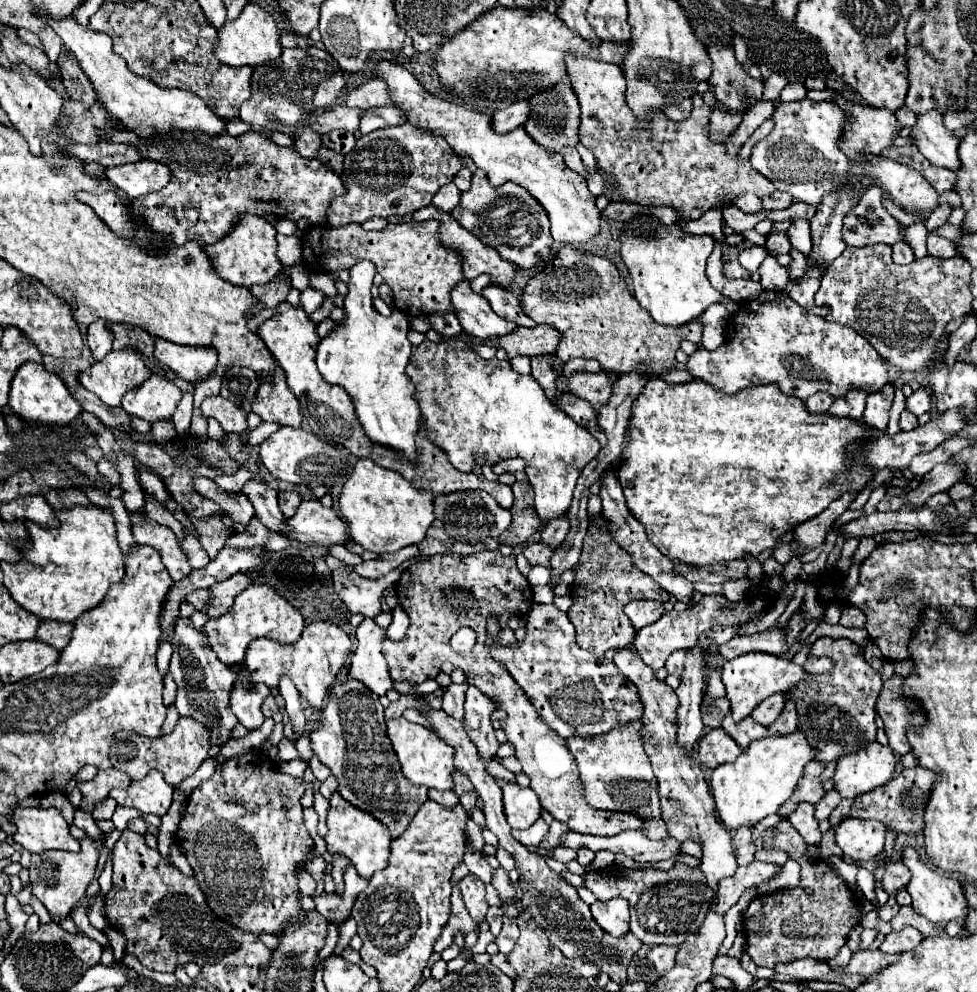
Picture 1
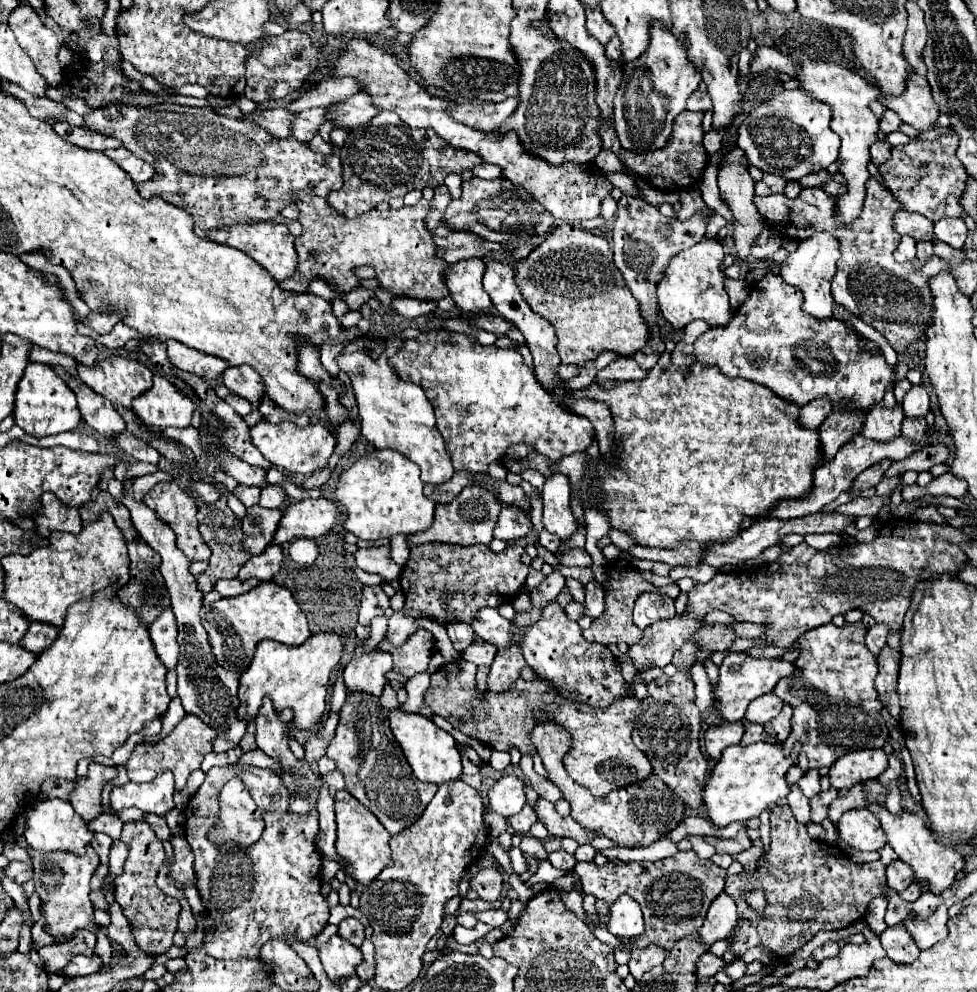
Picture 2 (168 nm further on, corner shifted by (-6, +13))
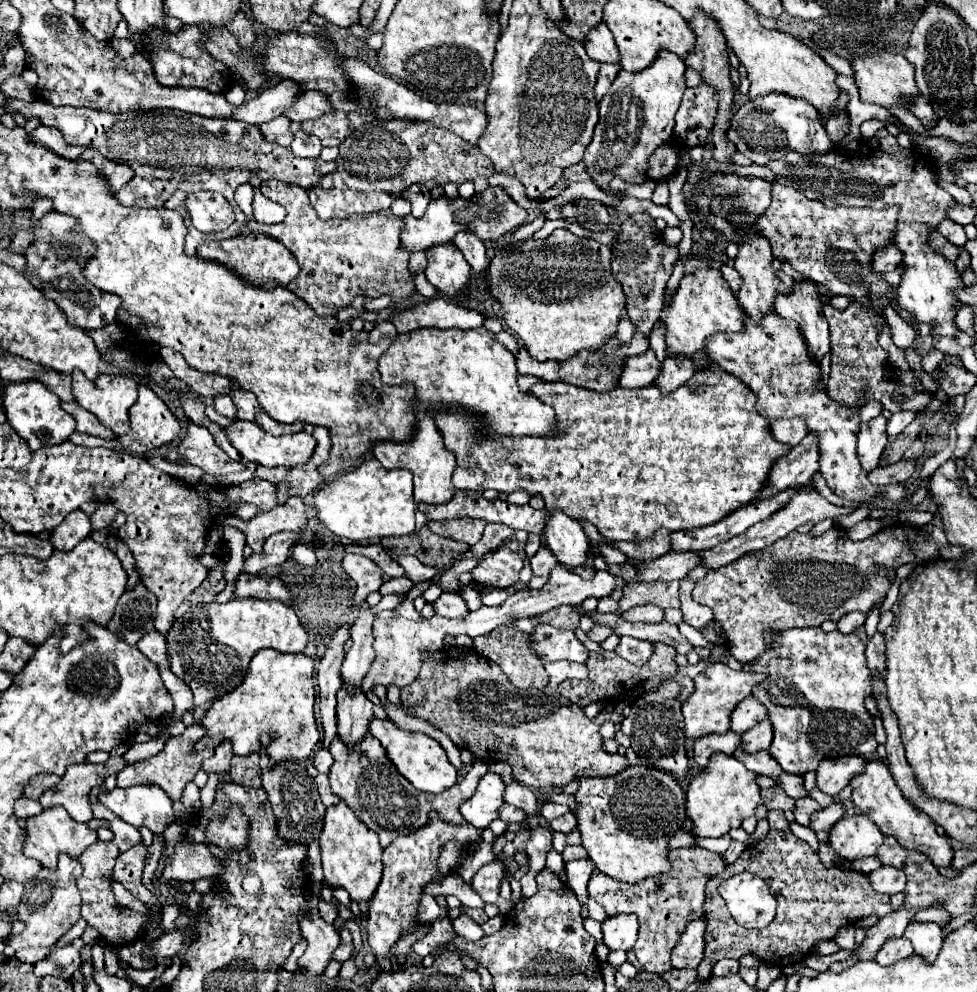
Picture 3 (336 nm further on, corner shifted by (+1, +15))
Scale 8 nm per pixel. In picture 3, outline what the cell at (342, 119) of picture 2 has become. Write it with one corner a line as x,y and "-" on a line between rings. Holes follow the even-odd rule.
302,90
300,96
294,100
294,104
288,108
288,112
284,112
286,118
290,118
292,122
306,122
306,120
314,120
316,116
322,116
324,112
330,112
330,104
324,96
320,96
320,92
310,92
310,90

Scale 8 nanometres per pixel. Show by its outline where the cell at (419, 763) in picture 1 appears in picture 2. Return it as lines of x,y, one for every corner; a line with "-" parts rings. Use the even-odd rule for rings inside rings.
395,708
395,710
389,712
389,724
391,724
391,730
393,730
397,742
403,748
403,754
405,754
407,762
413,768
413,774
421,782
443,784
447,780
455,780
455,778
461,776
463,766
461,766
461,754
457,750
455,738
451,734
447,734
445,730
437,728
429,718

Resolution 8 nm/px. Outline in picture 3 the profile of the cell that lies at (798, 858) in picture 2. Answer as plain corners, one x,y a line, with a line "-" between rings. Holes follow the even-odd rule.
770,810
768,812
770,832
756,846
746,846
740,858
734,864
728,864
726,870
718,876
712,876
706,884
706,902
704,902
704,918
706,918
706,946
704,960
716,964
722,958
740,960
746,954
758,956
768,966
788,966
798,964
806,956
810,956
818,942
832,940
842,926
854,924
872,912
886,916
892,912
890,898
872,892
872,884
868,884
868,876
854,870
840,868
824,868
818,860
818,854
788,828
788,820
784,812
-
736,872
752,872
764,878
778,900
776,920
764,930
746,930
730,916
724,898
718,894
718,884
722,878
730,878

